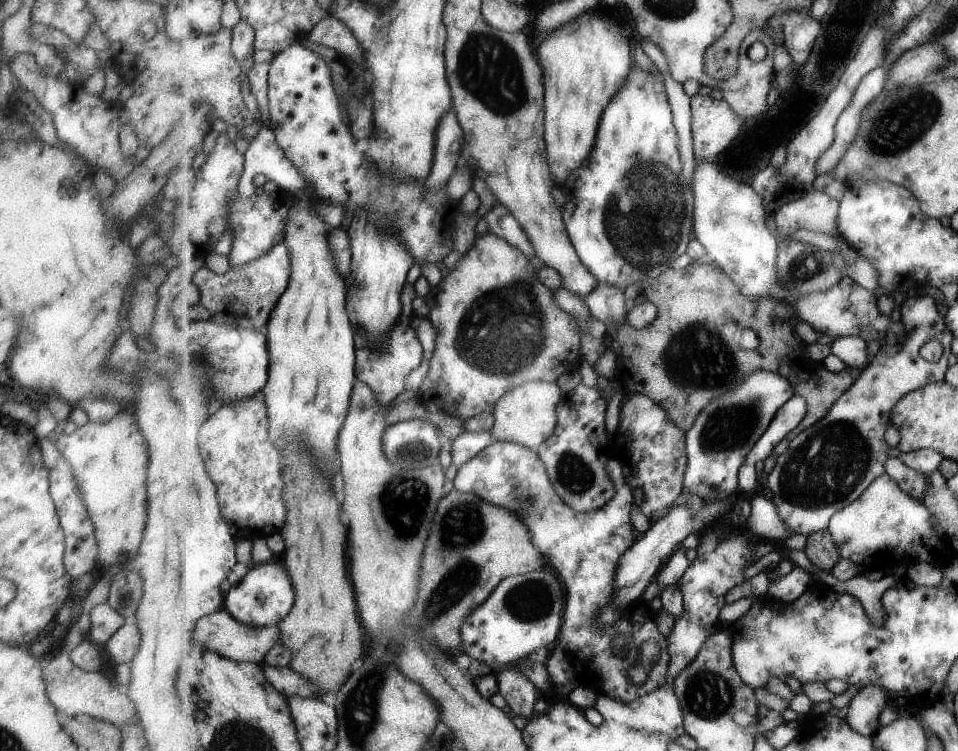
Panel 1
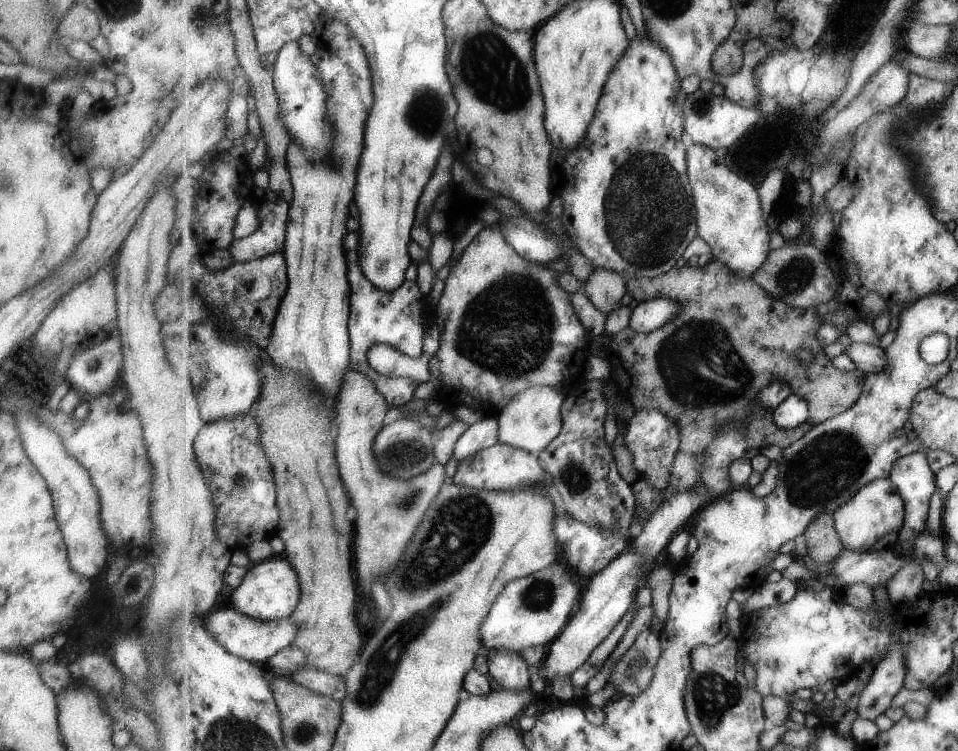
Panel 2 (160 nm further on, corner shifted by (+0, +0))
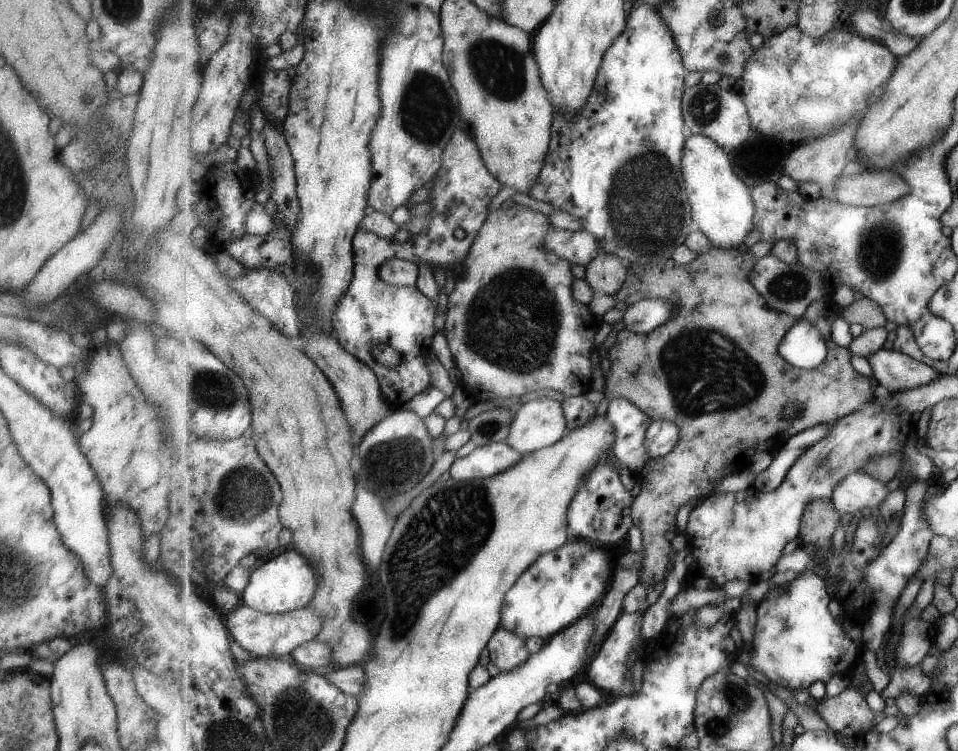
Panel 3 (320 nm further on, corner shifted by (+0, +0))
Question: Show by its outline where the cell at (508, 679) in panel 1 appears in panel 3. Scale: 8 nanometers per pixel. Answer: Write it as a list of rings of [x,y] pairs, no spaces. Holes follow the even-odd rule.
[[[501,627],[489,642],[488,651],[491,662],[501,672],[509,672],[523,666],[531,656],[526,640]]]

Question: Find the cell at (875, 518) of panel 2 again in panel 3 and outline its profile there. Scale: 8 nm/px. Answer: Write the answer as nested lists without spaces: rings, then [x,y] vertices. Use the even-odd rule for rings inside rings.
[[[863,470],[850,473],[833,492],[832,501],[841,514],[854,515],[864,508],[876,513],[877,508],[887,498],[887,484],[872,478]]]

